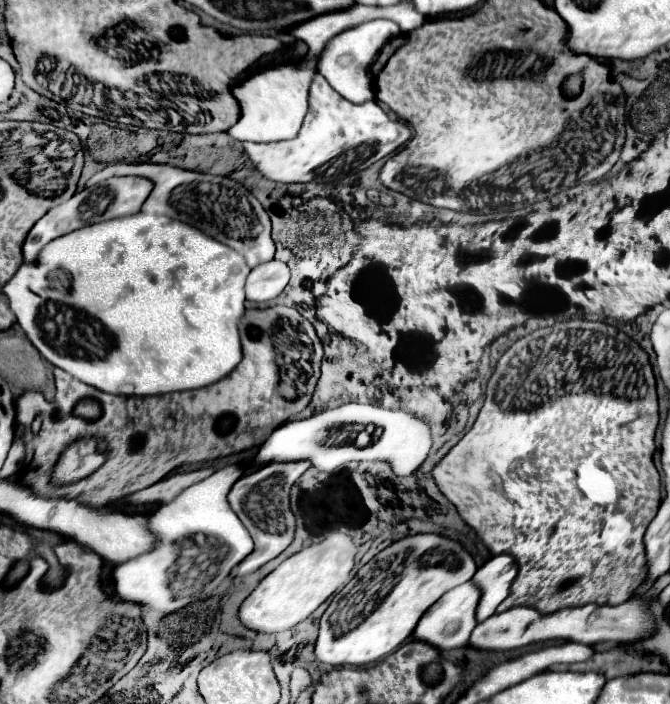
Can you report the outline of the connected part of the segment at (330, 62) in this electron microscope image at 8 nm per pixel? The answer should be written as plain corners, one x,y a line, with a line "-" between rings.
374,19
370,23
362,23
360,27
346,29
326,43
318,73
322,73
326,81
330,83
330,87
336,93
340,93
346,101
356,103
356,105
364,101
372,101
374,91
372,91
372,81
370,81
370,69
378,53
382,51
382,47
388,43
388,39
394,39
398,35
400,35
400,27
390,19

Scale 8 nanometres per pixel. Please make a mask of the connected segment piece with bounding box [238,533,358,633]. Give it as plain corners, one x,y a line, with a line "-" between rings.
332,533
322,543
310,545
290,559
286,559
278,569
262,579
262,583
252,591
252,595
240,607
240,621
254,631
276,633
292,629
310,613
314,613
332,593
342,589
350,581
350,573
356,565
358,547
344,533

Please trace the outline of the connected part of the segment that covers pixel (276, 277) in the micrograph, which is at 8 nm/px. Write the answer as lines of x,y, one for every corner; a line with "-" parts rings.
266,261
254,267
246,279
246,299
248,301
270,301
282,293
288,285
290,271
288,265
282,261

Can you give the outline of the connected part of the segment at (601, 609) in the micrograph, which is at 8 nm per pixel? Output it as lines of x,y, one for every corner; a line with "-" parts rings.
626,601
622,605
580,605
580,607
564,607
558,613
538,613
532,607
514,607
504,613
496,613
486,621
478,623
470,635
470,647
476,649
492,649
492,651
508,651
518,649
530,643
544,643
544,641
576,641
584,645
610,641
610,643
628,643
642,639
654,633
654,621
648,617
648,601

